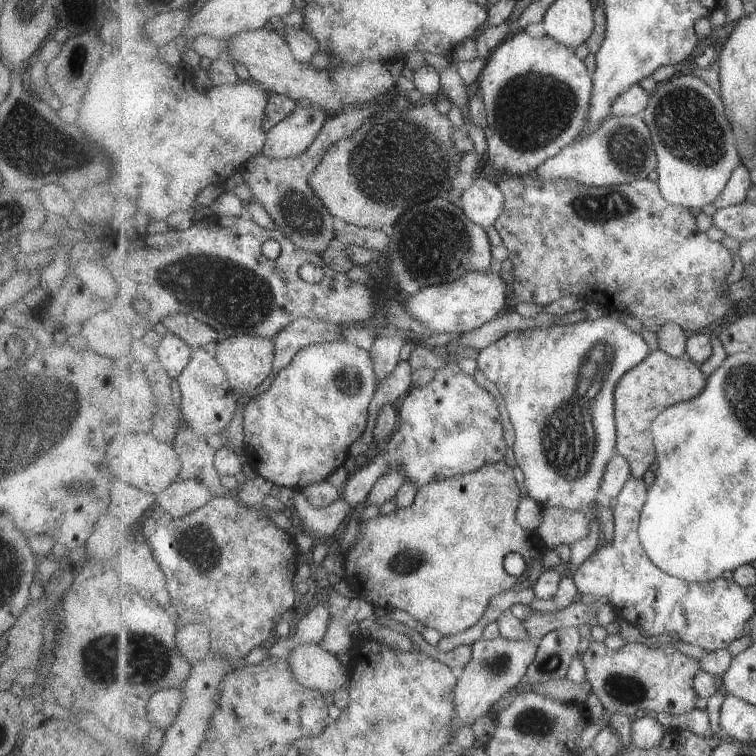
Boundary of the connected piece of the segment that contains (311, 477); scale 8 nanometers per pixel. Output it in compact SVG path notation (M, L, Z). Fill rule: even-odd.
M340 340L301 350L272 386L264 394L255 396L248 405L244 428L249 465L258 478L292 490L325 481L327 474L348 465L349 448L365 432L367 414L378 386L372 355L355 344Z

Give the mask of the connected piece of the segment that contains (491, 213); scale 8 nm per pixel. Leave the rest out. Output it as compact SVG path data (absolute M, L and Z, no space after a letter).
M474 178L473 184L459 196L459 204L473 223L483 228L494 225L504 212L505 196L498 184Z

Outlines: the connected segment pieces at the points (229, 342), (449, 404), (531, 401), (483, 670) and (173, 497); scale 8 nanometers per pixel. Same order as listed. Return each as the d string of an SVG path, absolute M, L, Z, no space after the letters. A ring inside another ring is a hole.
M256 335L227 337L218 342L217 361L228 375L230 386L240 396L249 396L271 378L276 358L275 338L269 339Z
M455 359L448 363L429 384L415 387L404 400L399 412L400 428L387 449L375 458L370 455L367 464L348 475L341 490L351 507L368 500L377 482L396 465L404 467L408 479L421 488L503 461L507 444L496 399L473 375L464 374Z
M610 311L607 315L595 320L580 321L571 325L528 327L527 329L509 331L499 341L493 342L488 348L479 352L480 355L476 358L477 369L499 388L505 400L510 421L514 428L515 440L513 450L525 495L533 499L541 508L562 507L565 509L590 511L595 506L595 498L599 496L605 470L616 454L616 385L625 373L629 373L635 366L641 365L649 357L649 354L652 354L651 346L645 342L643 336L635 334L635 332L625 328L618 321L618 317L622 315L623 313L620 311Z
M503 637L487 641L484 639L475 640L472 645L474 653L471 662L459 673L459 684L455 690L455 718L453 718L453 732L455 739L459 736L465 726L473 728L473 724L493 714L495 704L505 692L517 687L533 664L537 656L538 646L531 640L509 640Z
M179 479L157 495L157 506L173 518L182 518L206 506L215 496L211 488L193 479Z

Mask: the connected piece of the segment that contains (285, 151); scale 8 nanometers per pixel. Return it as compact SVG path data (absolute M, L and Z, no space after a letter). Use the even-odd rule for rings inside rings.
M299 105L292 116L268 131L262 154L271 159L291 159L305 153L328 120L329 114L322 107Z

